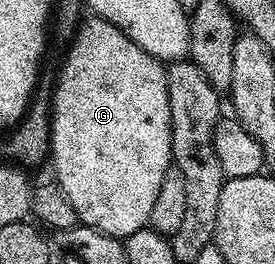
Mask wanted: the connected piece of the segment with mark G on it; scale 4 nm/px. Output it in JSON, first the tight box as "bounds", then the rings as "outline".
{"bounds":[51,17,173,239],"outline":[[[102,17],[90,18],[82,20],[77,36],[68,46],[69,54],[51,92],[51,166],[57,172],[56,184],[71,199],[71,207],[75,207],[78,222],[124,239],[148,226],[159,183],[163,183],[163,175],[173,160],[168,77],[166,66],[127,39],[123,31]]]}

